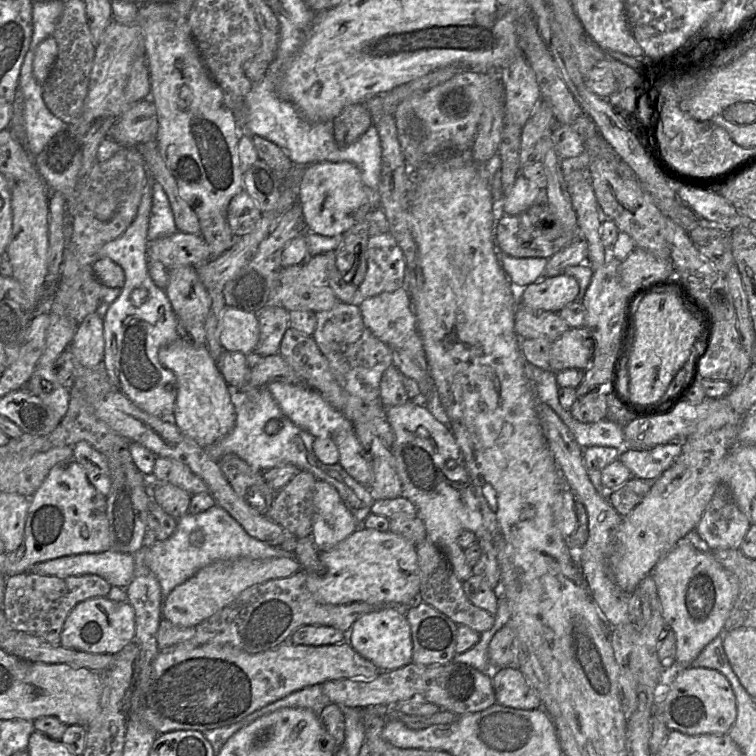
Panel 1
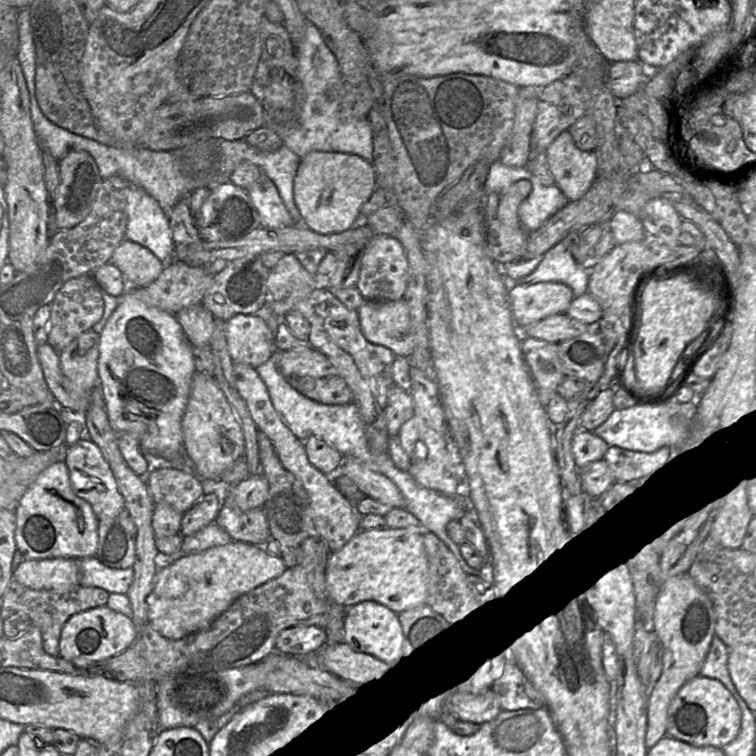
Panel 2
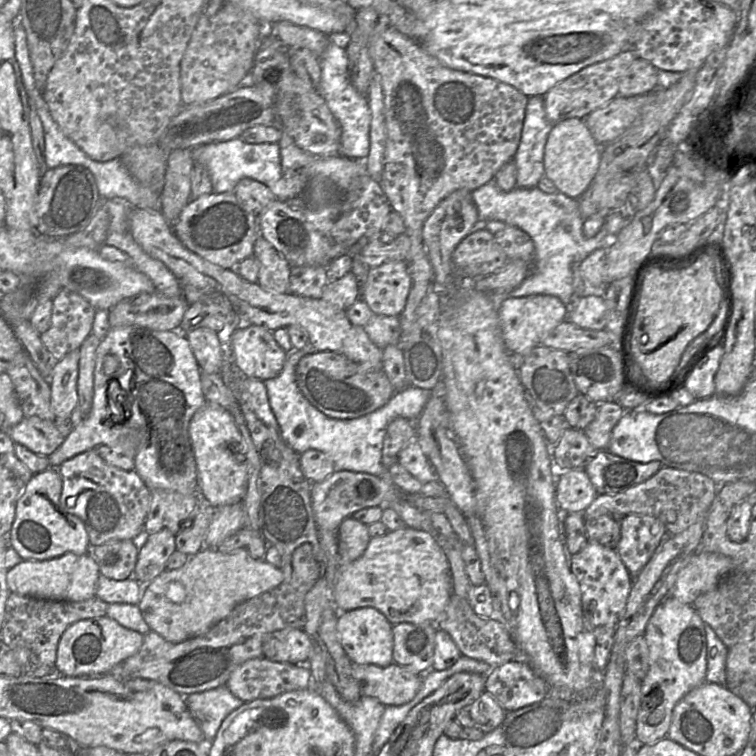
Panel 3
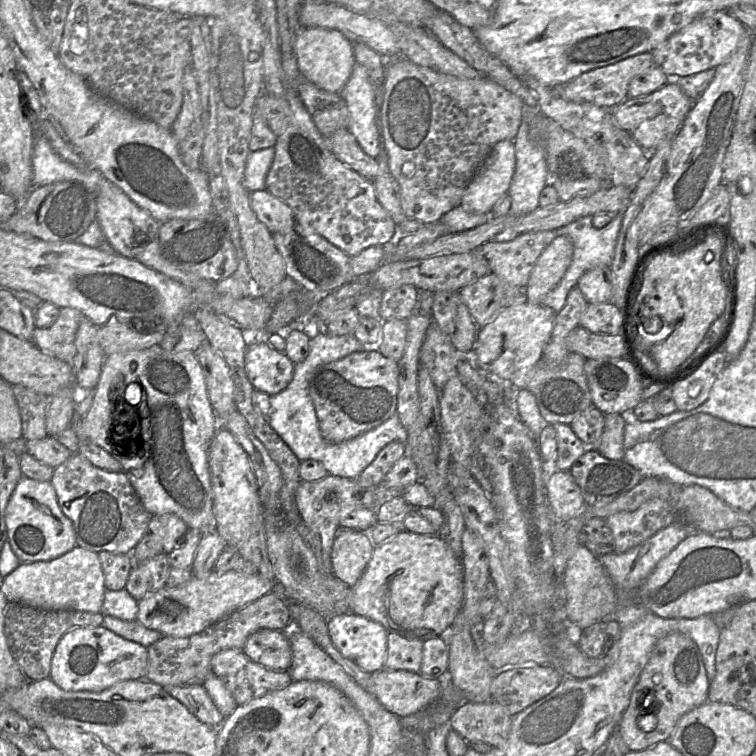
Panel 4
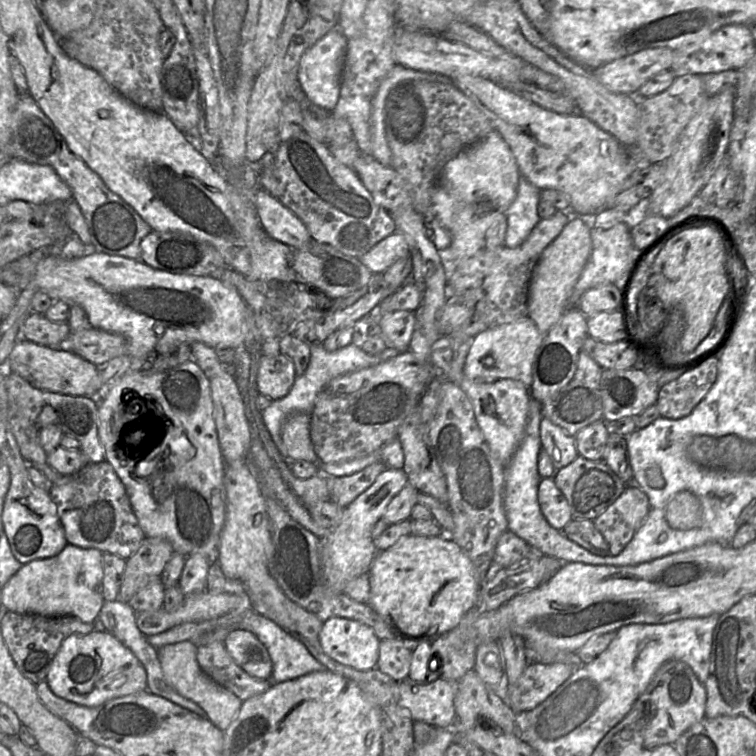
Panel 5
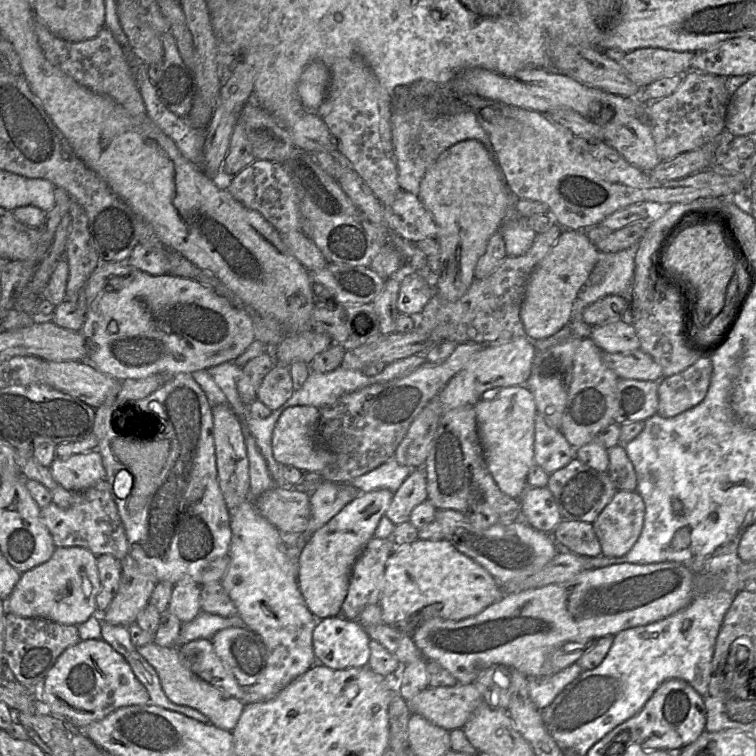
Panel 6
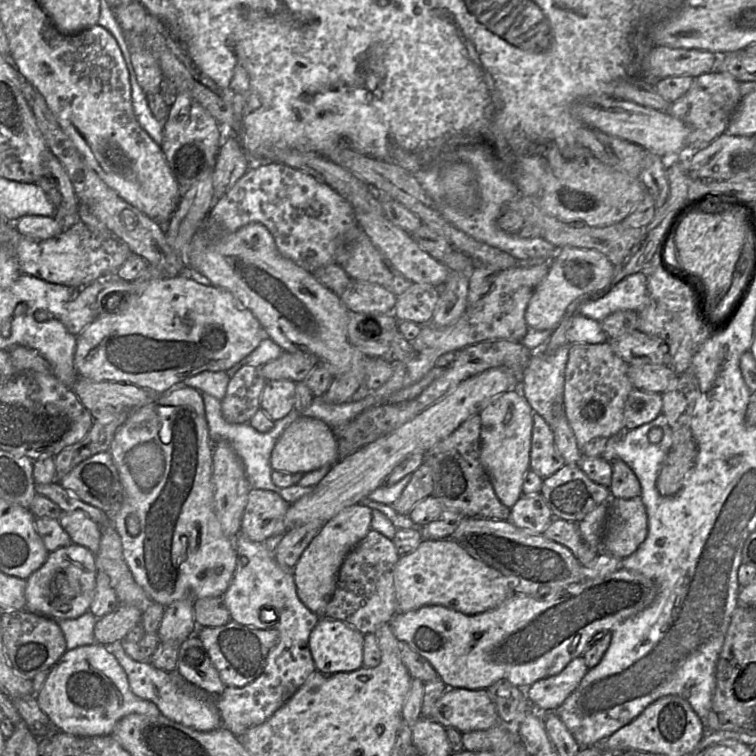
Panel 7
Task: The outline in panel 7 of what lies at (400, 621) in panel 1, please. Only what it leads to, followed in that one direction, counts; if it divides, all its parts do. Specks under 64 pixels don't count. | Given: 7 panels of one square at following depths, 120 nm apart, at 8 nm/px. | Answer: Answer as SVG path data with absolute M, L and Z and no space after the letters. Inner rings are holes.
M321 618L309 636L316 671L333 675L363 667L364 636L343 621Z

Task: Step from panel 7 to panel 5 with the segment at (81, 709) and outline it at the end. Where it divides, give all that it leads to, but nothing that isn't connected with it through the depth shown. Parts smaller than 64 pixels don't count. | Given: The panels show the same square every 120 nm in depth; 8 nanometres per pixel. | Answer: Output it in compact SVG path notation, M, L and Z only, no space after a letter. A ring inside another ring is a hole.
M107 631L73 634L59 647L45 681L58 697L85 707L147 690L145 668L133 652Z

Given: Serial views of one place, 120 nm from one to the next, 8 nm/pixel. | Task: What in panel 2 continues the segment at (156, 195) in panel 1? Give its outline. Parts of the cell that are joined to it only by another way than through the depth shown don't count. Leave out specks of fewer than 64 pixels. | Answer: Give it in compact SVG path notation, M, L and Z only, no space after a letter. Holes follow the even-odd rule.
M140 187L131 189L127 197L125 239L148 248L164 268L176 260L175 242L169 217L150 194Z

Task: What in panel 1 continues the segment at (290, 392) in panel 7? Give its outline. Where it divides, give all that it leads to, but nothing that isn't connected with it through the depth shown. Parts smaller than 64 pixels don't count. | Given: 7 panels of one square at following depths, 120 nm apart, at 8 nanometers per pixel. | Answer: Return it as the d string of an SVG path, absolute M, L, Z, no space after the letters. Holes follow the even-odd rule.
M226 306L220 323L220 341L225 350L248 354L255 351L259 340L258 315L254 312Z

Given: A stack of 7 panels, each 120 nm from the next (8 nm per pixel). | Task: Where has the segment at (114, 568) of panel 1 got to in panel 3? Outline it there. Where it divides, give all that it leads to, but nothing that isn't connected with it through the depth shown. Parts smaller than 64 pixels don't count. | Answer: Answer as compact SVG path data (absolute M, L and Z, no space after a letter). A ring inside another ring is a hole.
M100 573L96 596L107 604L126 603L138 605L141 599L142 585L134 578L113 580Z

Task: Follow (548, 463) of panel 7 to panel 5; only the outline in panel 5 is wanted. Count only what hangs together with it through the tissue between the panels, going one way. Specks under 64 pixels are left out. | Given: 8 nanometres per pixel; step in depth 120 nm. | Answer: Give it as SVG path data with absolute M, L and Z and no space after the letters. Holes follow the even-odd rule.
M542 417L540 423L540 443L556 471L570 464L578 456L575 437L568 435L545 417Z

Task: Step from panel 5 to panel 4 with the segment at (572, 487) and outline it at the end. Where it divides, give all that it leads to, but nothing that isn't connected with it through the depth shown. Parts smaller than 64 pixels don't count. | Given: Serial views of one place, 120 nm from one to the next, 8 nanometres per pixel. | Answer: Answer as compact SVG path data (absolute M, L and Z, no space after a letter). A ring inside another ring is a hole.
M597 450L586 451L569 472L579 486L585 506L605 505L640 483L644 476L628 463L605 458Z

